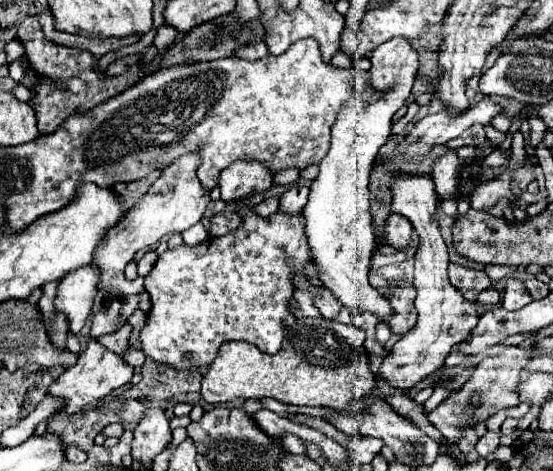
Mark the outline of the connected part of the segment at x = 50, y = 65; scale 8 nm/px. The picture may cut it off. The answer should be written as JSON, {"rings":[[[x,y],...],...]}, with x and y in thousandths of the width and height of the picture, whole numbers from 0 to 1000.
{"rings":[[[52,36],[34,53],[31,79],[45,104],[45,121],[52,125],[56,146],[67,159],[67,180],[56,185],[52,197],[56,197],[56,219],[60,219],[60,231],[63,231],[67,257],[71,257],[71,265],[67,265],[71,287],[96,282],[128,244],[157,240],[172,223],[222,197],[230,185],[251,176],[266,159],[262,138],[269,138],[288,117],[288,104],[280,96],[269,96],[259,104],[251,125],[230,146],[230,155],[212,159],[212,163],[193,163],[186,151],[175,146],[175,125],[161,108],[114,100],[114,96],[103,96],[103,91],[81,83],[63,36]]]}

